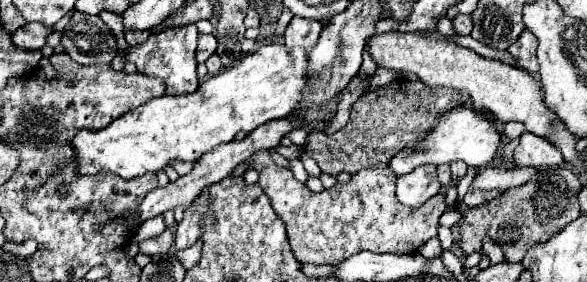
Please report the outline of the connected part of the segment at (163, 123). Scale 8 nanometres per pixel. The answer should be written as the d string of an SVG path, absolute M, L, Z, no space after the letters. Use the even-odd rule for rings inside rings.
M276 42L258 46L256 52L248 54L236 66L202 82L198 90L192 94L154 98L152 102L114 120L110 126L106 126L100 132L80 130L72 140L72 146L76 148L78 164L80 164L78 172L80 174L112 172L122 178L136 178L146 172L158 172L166 168L166 164L170 164L172 160L196 162L208 150L214 150L220 144L232 142L232 138L238 132L248 134L260 124L286 118L292 110L296 110L296 106L300 106L304 88L308 88L308 56L304 54L304 50L296 50L296 54L292 54L286 50L284 44L276 44Z

